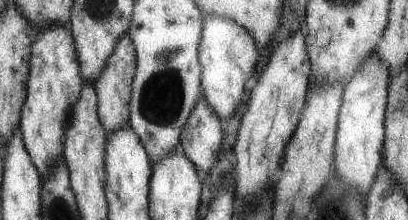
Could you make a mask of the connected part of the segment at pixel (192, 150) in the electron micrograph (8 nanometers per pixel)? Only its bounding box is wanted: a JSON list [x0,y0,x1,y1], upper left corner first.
[180,91,223,175]

